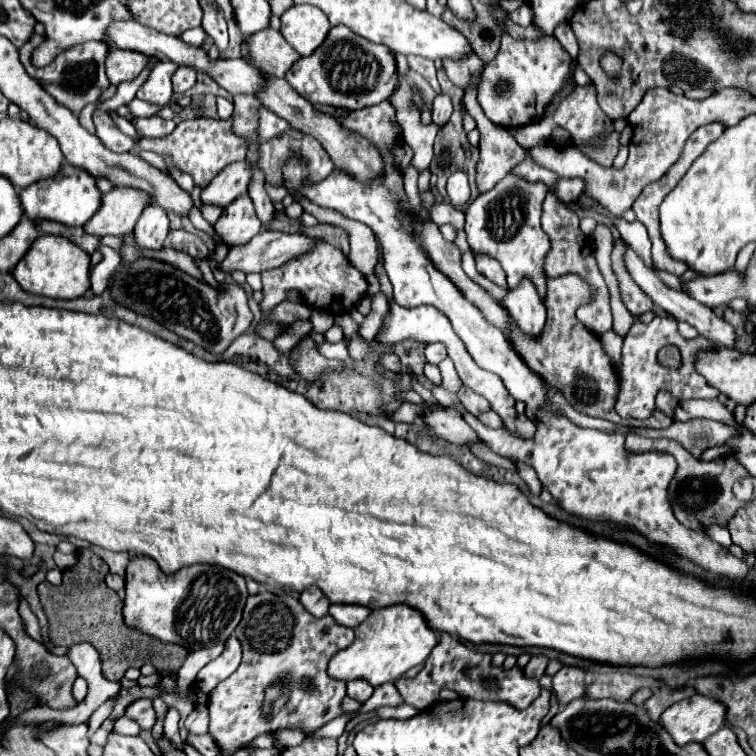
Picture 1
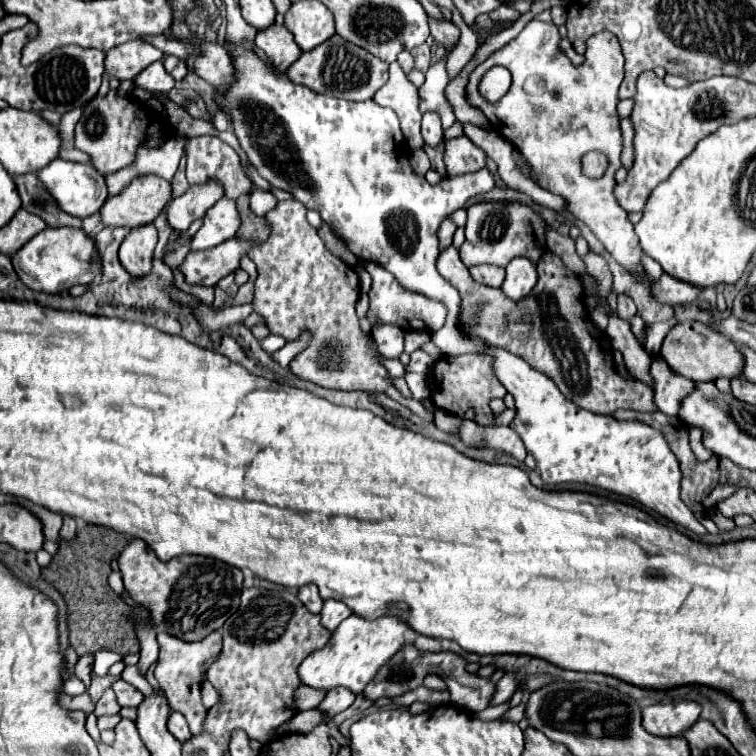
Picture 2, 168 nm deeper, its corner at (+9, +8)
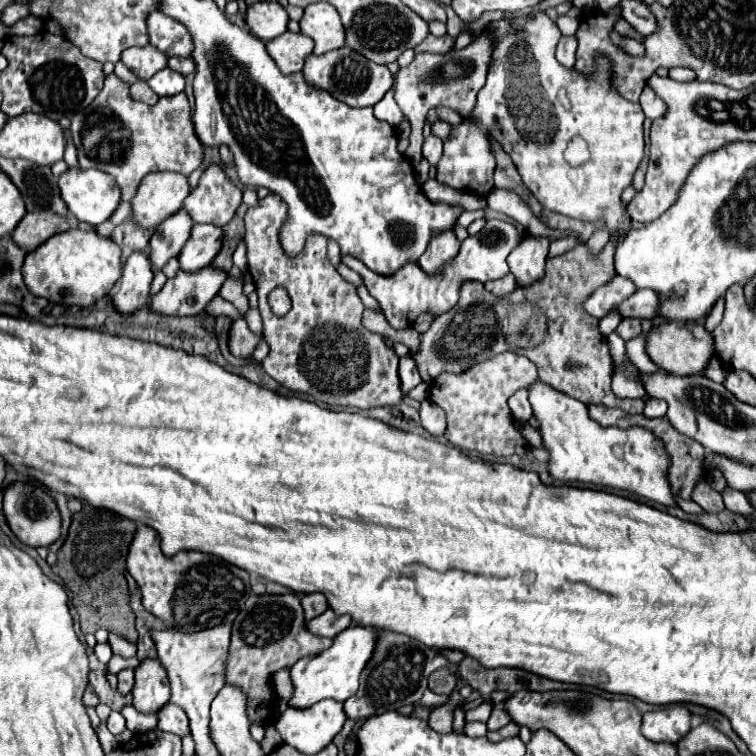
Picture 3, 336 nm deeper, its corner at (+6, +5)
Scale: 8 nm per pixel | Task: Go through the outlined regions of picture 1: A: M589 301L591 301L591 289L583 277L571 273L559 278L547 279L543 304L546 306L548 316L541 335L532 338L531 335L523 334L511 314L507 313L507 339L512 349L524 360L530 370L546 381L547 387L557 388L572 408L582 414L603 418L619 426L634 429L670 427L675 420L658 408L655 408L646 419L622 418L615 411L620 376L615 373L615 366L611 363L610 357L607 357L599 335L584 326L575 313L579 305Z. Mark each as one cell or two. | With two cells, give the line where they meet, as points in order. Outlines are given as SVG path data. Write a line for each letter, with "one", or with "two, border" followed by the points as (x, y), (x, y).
A: one

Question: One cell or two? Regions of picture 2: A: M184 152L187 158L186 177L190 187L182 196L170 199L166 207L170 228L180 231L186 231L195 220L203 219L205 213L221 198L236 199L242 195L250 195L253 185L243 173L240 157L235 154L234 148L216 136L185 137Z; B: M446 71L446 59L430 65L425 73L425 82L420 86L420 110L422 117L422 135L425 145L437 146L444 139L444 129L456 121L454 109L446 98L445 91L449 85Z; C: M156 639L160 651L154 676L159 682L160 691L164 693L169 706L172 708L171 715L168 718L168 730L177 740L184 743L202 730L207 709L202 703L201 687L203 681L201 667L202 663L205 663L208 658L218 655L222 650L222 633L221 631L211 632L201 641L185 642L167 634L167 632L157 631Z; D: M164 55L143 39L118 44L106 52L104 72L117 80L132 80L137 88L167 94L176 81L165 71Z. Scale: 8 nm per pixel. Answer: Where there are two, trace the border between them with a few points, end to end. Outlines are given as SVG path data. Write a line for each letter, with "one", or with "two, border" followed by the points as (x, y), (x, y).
A: two, border (190, 185), (214, 178), (222, 185), (224, 196)
B: two, border (423, 113), (434, 110), (440, 118), (443, 129)
C: two, border (172, 711), (177, 710), (185, 718), (188, 728), (193, 735)
D: two, border (161, 60), (156, 59), (149, 63), (132, 80)

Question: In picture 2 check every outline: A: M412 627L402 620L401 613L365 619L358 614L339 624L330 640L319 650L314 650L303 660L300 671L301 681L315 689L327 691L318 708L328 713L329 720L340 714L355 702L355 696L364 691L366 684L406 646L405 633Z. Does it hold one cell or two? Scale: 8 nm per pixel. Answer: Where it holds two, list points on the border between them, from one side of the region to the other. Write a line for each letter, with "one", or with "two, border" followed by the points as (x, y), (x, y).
A: two, border (327, 691), (336, 685), (342, 685), (348, 687), (356, 694)

